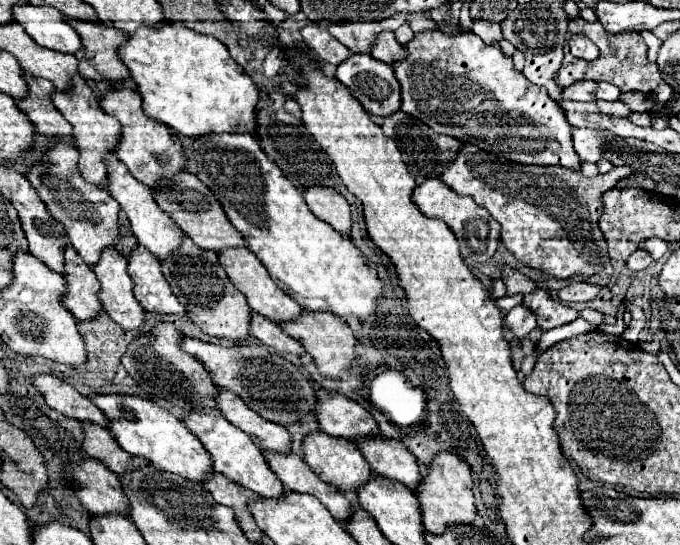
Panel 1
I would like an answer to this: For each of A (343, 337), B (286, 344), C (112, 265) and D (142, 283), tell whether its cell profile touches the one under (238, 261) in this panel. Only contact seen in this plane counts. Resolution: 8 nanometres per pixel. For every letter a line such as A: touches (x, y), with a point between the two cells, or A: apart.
A: touches (291, 319)
B: touches (266, 317)
C: apart
D: apart

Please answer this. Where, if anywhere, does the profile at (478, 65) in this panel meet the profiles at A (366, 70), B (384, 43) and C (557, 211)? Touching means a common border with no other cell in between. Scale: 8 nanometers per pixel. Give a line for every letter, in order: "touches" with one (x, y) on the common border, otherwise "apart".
A: touches (399, 85)
B: touches (402, 59)
C: touches (519, 162)

